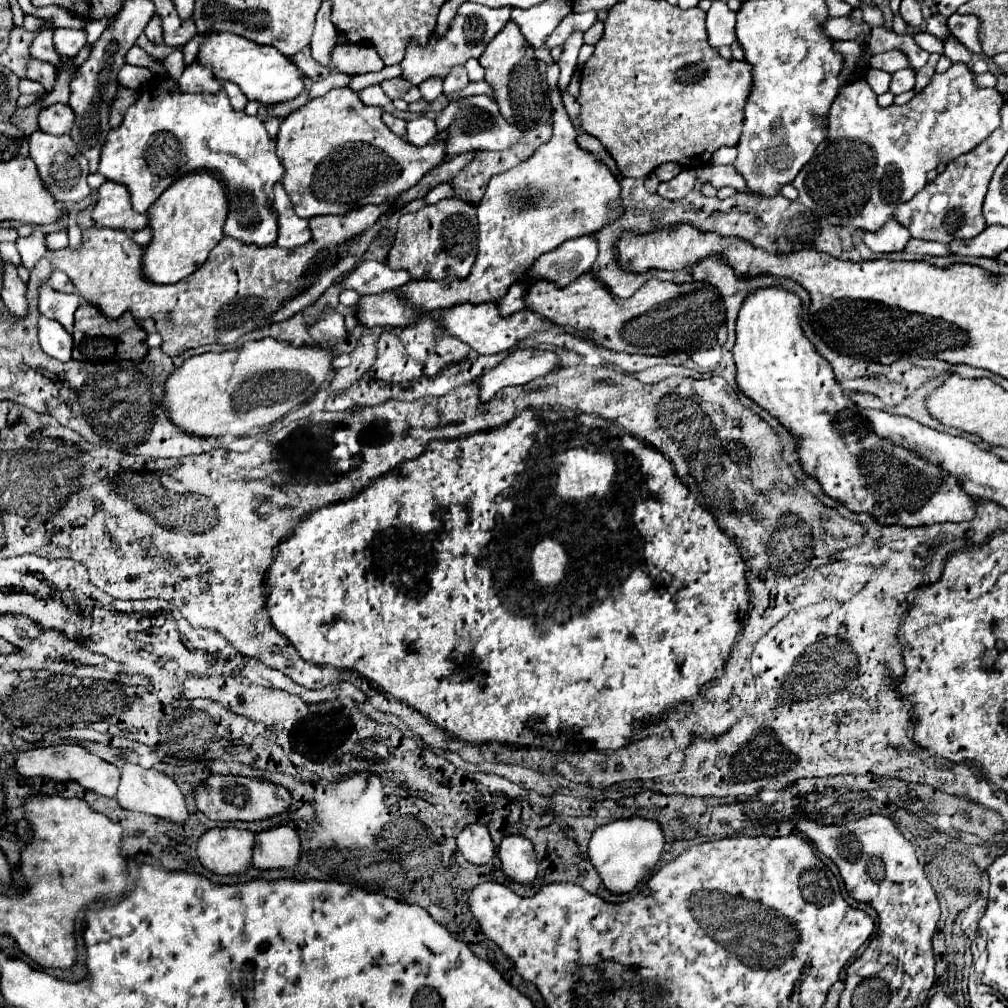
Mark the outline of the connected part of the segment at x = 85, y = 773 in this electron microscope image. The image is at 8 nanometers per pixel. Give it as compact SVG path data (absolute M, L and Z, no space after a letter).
M54 745L54 747L38 747L32 751L20 751L16 755L14 765L16 771L24 777L50 777L54 781L78 781L82 787L106 797L114 797L120 783L120 769L88 753L82 745Z

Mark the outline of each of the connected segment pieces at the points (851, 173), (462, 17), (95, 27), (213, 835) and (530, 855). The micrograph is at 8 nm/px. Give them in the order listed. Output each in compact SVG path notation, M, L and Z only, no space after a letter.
M952 63L948 71L934 73L930 83L906 105L880 107L876 93L864 79L850 81L840 89L830 107L828 137L816 147L812 159L792 181L792 187L798 191L798 201L828 219L832 225L878 231L894 215L896 205L912 199L928 183L926 175L932 169L972 151L1000 127L1002 103L1004 101L995 87L982 88L974 83L974 73L966 63Z
M462 3L456 9L456 15L450 21L448 31L442 37L436 31L432 31L426 45L416 43L414 39L408 41L404 59L400 61L400 67L402 67L400 77L412 85L420 85L422 81L426 81L430 77L442 77L444 79L452 67L464 65L472 57L478 59L484 53L486 43L506 25L506 21L510 19L510 11L512 11L512 7L490 9L490 7L484 7L480 3Z
M88 19L86 21L86 33L88 33L88 43L94 43L102 31L108 27L110 19Z
M234 827L208 829L196 843L200 863L218 875L238 875L252 861L254 833Z
M504 835L498 857L502 863L502 871L518 883L532 883L538 873L536 853L530 839L524 835Z

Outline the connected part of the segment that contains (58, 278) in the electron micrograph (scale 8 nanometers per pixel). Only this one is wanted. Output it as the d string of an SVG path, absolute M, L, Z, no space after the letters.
M52 271L50 279L48 279L48 285L56 291L62 291L62 293L74 293L76 289L72 287L72 281L68 279L68 275L64 275L62 271Z

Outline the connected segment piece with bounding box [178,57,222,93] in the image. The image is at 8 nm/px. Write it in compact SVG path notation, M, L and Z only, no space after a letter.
M198 57L190 65L184 67L184 73L182 73L182 77L178 81L184 83L182 85L184 91L188 91L188 89L190 91L198 91L200 89L200 91L216 93L216 91L222 89L222 83L212 77L212 71L208 71L204 65L200 65Z

